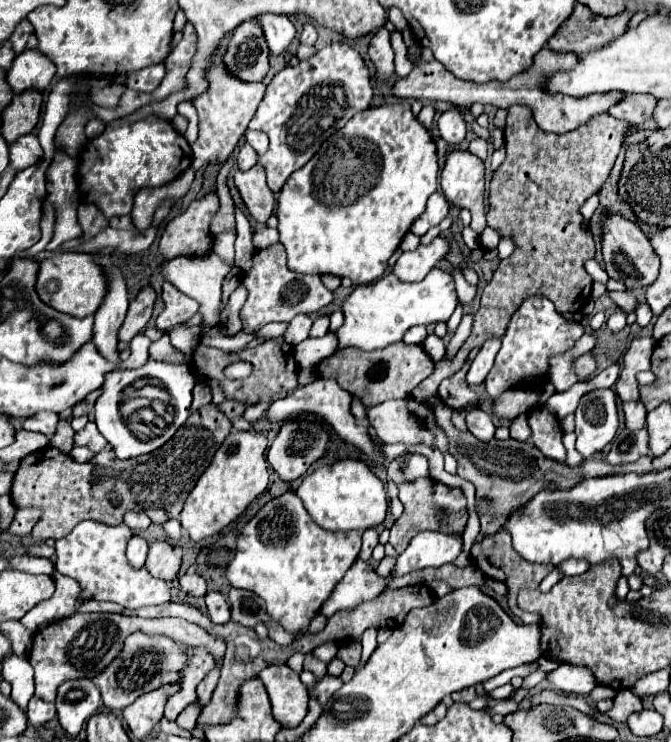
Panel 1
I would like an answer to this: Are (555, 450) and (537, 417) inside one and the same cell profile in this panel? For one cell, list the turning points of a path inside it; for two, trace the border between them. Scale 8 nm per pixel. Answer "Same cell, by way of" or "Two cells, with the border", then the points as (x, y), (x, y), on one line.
Same cell, by way of (554, 432)

